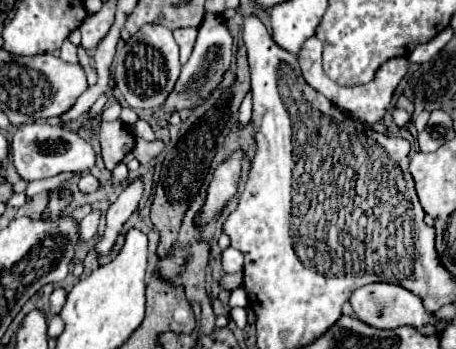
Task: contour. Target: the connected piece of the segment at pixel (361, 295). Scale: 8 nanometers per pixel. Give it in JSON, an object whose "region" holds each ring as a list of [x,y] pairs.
{"region":[[[371,283],[371,285],[359,287],[357,291],[353,291],[349,303],[355,311],[355,317],[375,329],[397,329],[403,325],[423,327],[423,325],[435,321],[435,317],[425,311],[425,307],[423,307],[421,299],[417,299],[417,295],[403,289],[401,285],[393,285],[393,283]]]}

